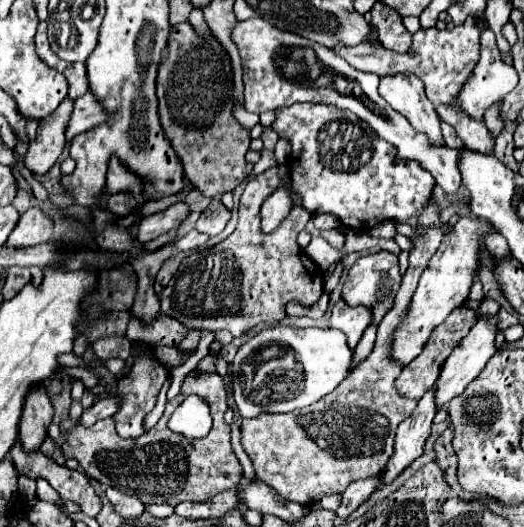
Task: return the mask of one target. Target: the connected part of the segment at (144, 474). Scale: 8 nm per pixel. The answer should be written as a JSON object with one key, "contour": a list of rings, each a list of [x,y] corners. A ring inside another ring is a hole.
{"contour":[[[189,374],[181,386],[179,396],[167,402],[161,420],[147,434],[135,440],[119,438],[113,418],[105,418],[95,422],[93,426],[77,424],[67,432],[65,444],[61,444],[59,448],[65,458],[75,458],[89,478],[95,478],[105,488],[113,486],[125,494],[135,494],[143,504],[167,502],[171,506],[177,506],[185,500],[205,502],[217,492],[235,488],[243,478],[241,464],[231,448],[231,428],[223,420],[227,412],[225,398],[227,394],[223,388],[223,378],[219,374]],[[193,392],[197,392],[197,396],[201,396],[203,400],[209,400],[209,406],[213,408],[213,428],[203,440],[185,440],[185,436],[177,436],[167,428],[167,420],[173,410],[185,396]]]}

